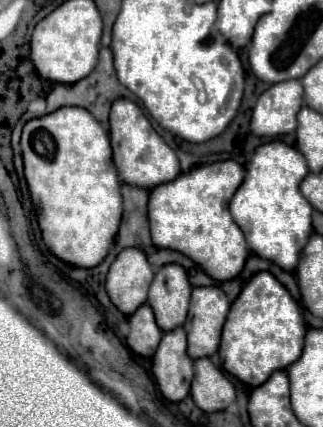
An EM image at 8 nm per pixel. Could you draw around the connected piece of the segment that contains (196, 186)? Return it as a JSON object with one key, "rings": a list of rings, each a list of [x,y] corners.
{"rings":[[[220,161],[200,165],[190,173],[182,173],[178,179],[152,189],[148,203],[152,243],[156,247],[184,253],[216,281],[230,281],[238,277],[250,251],[244,233],[230,217],[228,203],[242,181],[244,167],[236,161]]]}

